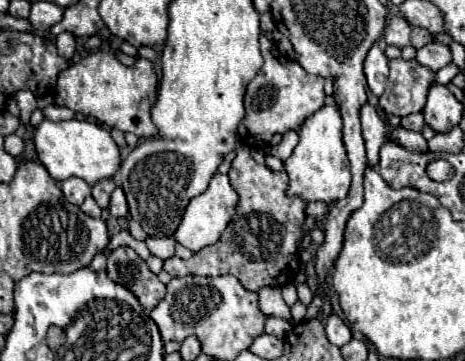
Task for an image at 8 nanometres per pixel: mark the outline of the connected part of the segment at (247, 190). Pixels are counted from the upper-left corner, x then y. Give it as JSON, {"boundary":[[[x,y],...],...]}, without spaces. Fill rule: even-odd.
{"boundary":[[[239,143],[235,149],[237,157],[229,169],[231,187],[239,195],[239,203],[235,209],[233,219],[229,221],[227,229],[219,237],[217,243],[193,253],[191,259],[179,259],[177,255],[169,257],[163,269],[171,277],[185,277],[185,275],[235,275],[247,291],[259,291],[263,287],[283,287],[295,279],[295,253],[297,253],[297,273],[299,273],[299,245],[303,239],[301,217],[305,217],[307,201],[293,195],[289,197],[287,191],[287,173],[285,171],[271,171],[265,165],[257,165],[251,155],[249,147]]]}

